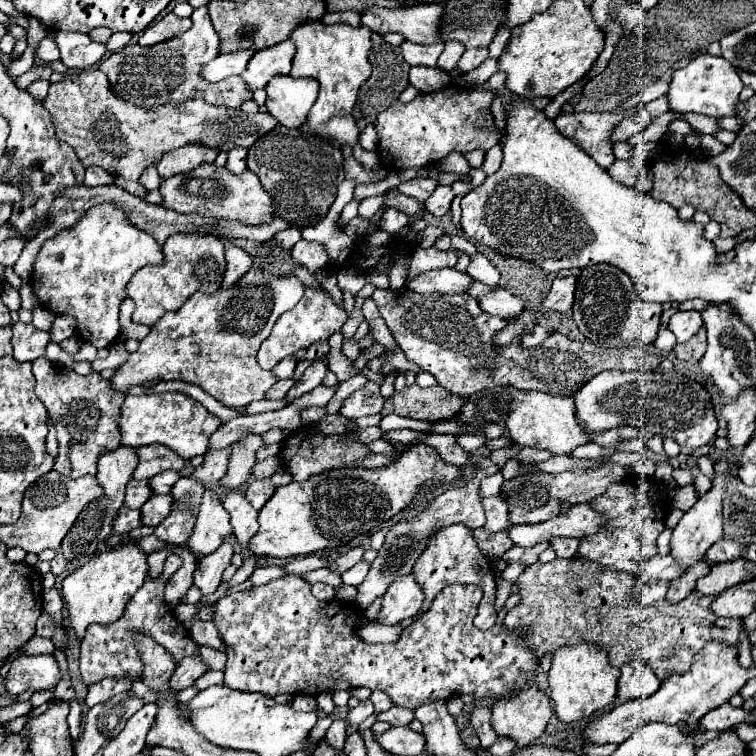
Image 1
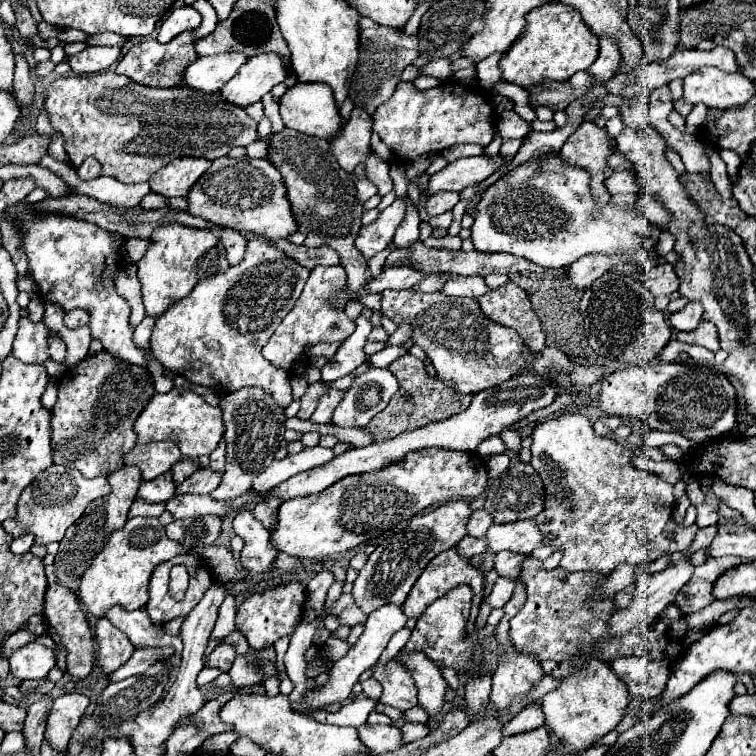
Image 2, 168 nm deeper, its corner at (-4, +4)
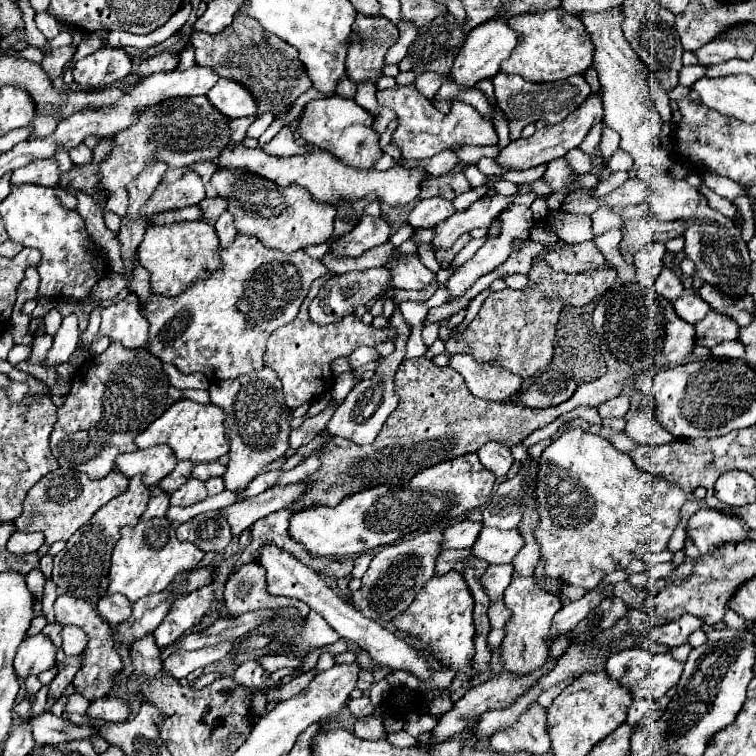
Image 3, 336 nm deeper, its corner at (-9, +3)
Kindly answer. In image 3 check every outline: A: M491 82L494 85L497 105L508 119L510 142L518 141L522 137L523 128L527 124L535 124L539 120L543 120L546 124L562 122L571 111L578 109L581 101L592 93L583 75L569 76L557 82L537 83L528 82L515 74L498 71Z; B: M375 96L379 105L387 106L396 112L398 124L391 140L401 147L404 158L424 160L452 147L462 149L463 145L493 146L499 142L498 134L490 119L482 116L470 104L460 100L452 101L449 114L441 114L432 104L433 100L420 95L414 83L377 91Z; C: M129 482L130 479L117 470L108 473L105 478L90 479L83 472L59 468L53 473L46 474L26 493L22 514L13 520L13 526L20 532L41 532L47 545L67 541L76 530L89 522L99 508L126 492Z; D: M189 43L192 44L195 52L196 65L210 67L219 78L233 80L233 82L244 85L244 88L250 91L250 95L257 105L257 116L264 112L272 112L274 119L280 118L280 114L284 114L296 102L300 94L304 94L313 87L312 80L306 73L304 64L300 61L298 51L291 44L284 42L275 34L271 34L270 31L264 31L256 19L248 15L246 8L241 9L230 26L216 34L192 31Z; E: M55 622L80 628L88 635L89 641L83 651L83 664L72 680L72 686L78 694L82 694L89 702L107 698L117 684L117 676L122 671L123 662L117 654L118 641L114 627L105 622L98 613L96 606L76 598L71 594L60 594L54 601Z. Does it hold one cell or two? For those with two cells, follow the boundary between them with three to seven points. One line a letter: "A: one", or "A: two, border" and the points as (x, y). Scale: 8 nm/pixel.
A: one
B: one
C: one
D: one
E: one

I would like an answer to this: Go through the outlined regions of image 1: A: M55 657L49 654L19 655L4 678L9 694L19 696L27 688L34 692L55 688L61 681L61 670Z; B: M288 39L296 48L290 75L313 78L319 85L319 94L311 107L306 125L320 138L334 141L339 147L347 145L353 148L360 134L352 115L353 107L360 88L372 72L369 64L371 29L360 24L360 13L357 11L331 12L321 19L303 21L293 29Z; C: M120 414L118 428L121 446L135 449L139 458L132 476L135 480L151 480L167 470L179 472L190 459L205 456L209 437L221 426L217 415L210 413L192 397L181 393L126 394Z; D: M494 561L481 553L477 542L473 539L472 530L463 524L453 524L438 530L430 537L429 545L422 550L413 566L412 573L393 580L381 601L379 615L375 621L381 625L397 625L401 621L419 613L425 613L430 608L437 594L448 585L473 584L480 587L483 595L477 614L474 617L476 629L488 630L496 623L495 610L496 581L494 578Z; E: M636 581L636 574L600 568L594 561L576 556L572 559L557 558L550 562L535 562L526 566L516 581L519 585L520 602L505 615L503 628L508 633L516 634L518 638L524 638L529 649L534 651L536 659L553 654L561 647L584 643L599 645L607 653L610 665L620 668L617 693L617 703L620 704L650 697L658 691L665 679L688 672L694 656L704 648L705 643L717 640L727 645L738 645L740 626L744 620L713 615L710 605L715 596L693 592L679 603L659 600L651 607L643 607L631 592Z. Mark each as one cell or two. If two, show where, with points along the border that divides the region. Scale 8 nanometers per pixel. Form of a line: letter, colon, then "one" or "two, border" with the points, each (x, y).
A: one
B: two, border (320, 20), (327, 24), (340, 22), (353, 26), (360, 24)
C: two, border (135, 449), (144, 444), (166, 444), (185, 462)
D: two, border (412, 573), (414, 580), (423, 593), (419, 611)
E: two, border (620, 668), (626, 662), (640, 658), (649, 665), (661, 682)

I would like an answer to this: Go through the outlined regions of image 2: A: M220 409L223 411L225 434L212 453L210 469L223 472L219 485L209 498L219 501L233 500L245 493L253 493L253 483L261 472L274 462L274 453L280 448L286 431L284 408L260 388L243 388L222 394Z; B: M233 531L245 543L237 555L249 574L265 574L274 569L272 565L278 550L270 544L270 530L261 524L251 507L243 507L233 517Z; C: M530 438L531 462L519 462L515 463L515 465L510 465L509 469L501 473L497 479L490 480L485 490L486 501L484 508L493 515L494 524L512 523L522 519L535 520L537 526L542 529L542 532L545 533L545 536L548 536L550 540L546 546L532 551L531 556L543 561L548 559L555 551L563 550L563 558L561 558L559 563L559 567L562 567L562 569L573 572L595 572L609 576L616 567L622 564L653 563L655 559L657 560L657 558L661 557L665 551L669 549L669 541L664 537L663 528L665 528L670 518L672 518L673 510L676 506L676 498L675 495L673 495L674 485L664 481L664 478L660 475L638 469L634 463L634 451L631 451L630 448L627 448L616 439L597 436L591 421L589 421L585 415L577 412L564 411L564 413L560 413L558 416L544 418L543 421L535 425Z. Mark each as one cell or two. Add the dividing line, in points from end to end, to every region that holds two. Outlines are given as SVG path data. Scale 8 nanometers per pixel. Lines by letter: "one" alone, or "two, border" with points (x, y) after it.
A: two, border (224, 438), (225, 463), (223, 472)
B: one
C: two, border (531, 462), (530, 465), (540, 477), (545, 491), (544, 508), (534, 519)

